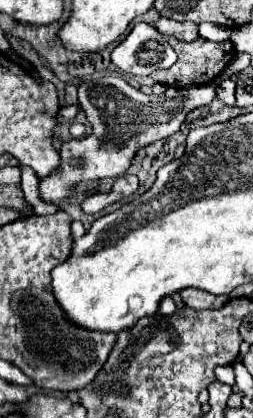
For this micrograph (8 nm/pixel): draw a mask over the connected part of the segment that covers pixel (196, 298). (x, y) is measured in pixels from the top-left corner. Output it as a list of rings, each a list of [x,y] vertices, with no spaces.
[[[182,289],[180,291],[180,297],[182,301],[192,307],[192,309],[220,309],[230,297],[224,297],[224,295],[212,295],[212,293],[204,293],[202,289]]]

